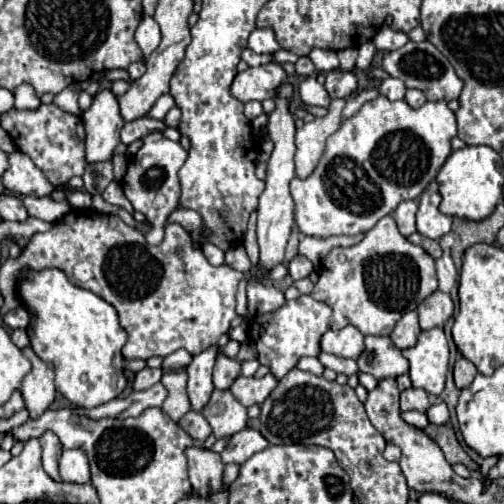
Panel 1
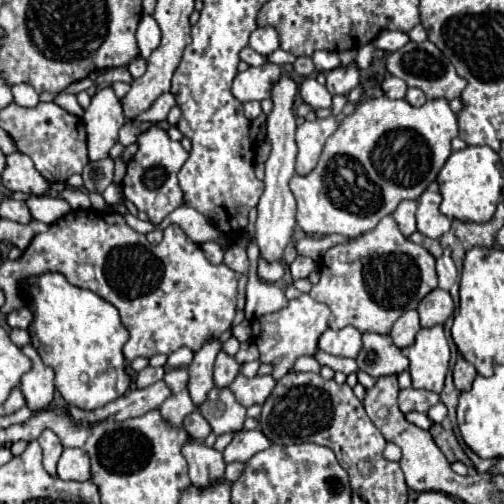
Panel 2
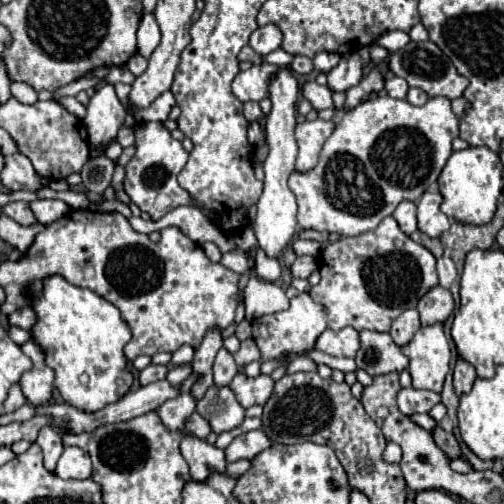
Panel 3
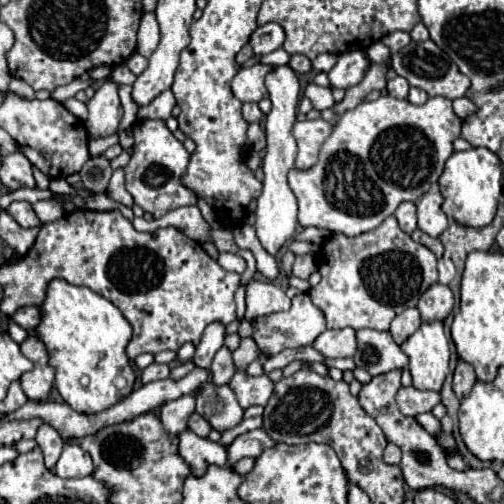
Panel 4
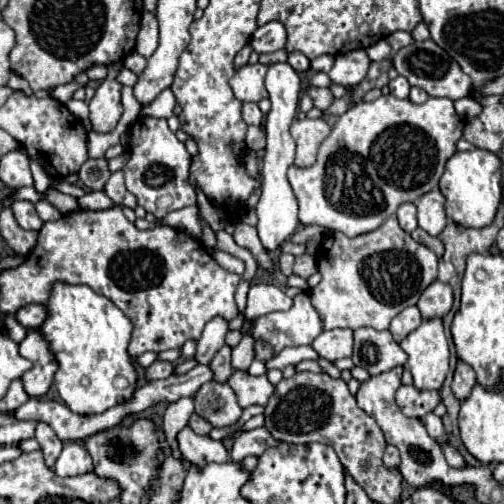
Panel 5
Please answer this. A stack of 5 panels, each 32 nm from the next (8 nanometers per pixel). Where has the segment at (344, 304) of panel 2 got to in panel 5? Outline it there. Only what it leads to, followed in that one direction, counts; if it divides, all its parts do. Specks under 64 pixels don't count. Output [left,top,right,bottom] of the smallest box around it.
[310,216,438,330]

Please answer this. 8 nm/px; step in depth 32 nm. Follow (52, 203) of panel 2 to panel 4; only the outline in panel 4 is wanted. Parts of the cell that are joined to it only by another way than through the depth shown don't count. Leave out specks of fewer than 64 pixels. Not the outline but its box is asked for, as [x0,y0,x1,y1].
[34,200,64,224]

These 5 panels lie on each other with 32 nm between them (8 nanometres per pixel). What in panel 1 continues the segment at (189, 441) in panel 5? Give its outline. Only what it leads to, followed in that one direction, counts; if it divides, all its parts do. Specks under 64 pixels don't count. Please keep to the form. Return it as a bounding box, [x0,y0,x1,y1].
[186,446,224,496]

